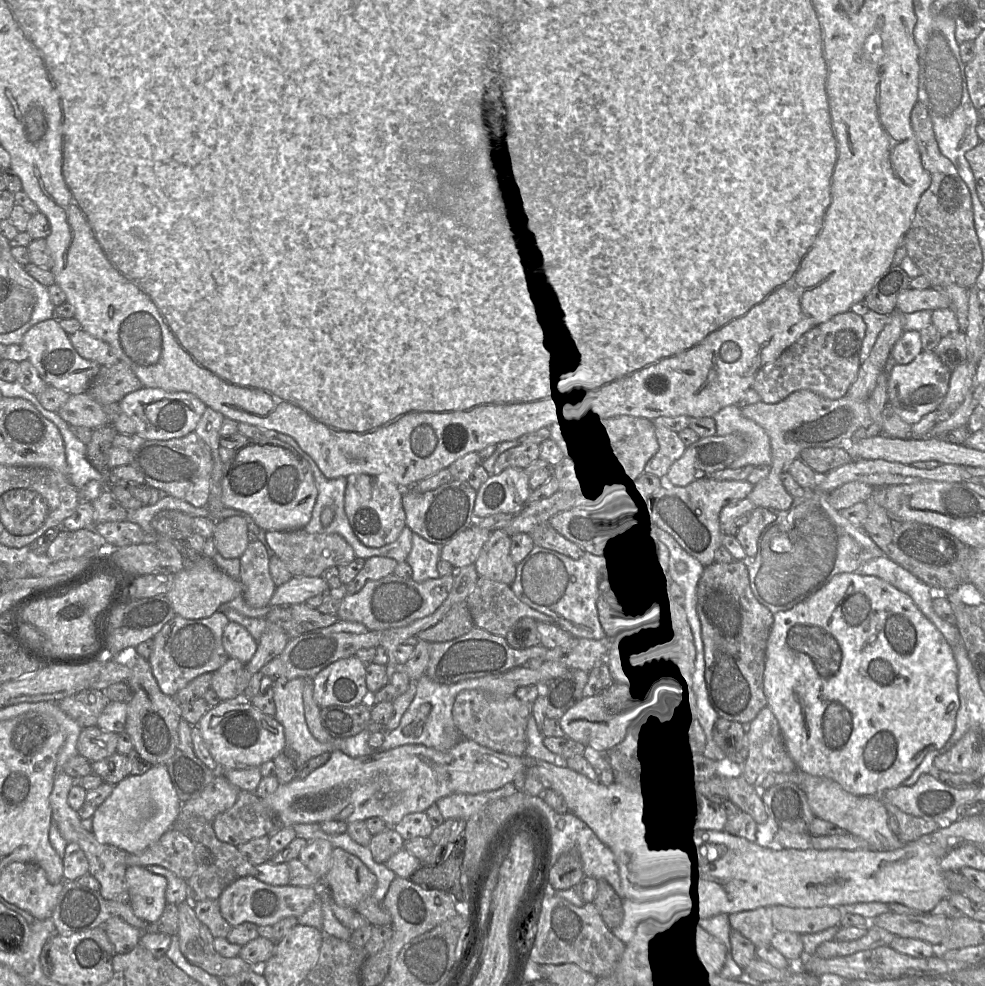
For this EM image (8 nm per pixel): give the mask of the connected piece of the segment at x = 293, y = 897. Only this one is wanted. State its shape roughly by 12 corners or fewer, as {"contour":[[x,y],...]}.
{"contour":[[247,875],[218,898],[231,925],[300,917],[317,885],[274,886]]}

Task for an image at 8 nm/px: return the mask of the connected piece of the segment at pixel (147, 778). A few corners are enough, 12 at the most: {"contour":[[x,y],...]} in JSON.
{"contour":[[166,765],[128,775],[97,807],[102,844],[139,853],[181,801]]}

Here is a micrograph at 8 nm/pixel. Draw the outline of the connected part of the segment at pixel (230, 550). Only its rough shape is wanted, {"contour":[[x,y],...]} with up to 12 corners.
{"contour":[[240,516],[215,521],[217,551],[240,558],[248,526]]}

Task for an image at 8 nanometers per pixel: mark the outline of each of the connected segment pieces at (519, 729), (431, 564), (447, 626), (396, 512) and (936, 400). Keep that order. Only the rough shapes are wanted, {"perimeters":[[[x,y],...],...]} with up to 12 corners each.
{"perimeters":[[[543,685],[511,696],[463,690],[452,715],[463,739],[525,756]],[[413,532],[406,559],[416,582],[439,578],[439,544]],[[467,602],[454,605],[418,639],[445,642],[474,626]],[[382,476],[346,477],[344,509],[361,543],[394,542],[403,490]],[[934,351],[889,373],[888,402],[913,425],[938,409],[951,373]]]}

